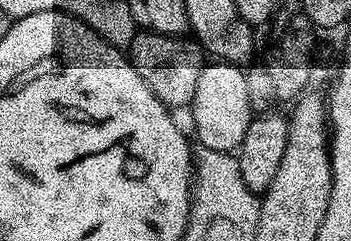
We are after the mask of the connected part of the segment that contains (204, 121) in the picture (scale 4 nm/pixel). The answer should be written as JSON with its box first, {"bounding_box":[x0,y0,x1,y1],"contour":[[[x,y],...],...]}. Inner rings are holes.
{"bounding_box":[188,60,252,154],"contour":[[[217,60],[203,65],[200,84],[196,84],[196,96],[188,107],[188,113],[194,117],[194,130],[198,133],[197,141],[201,145],[225,154],[237,151],[244,140],[244,132],[248,132],[252,117],[248,104],[245,69],[242,66],[233,66],[230,62]]]}

